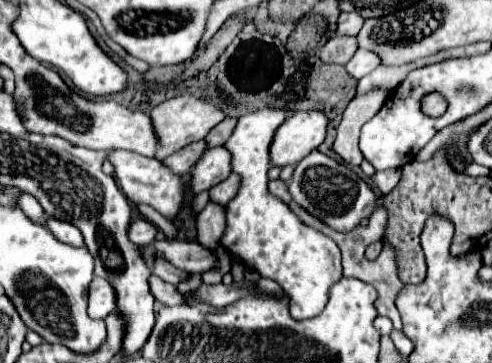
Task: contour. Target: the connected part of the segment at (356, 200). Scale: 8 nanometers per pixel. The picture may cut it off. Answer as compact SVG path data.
M313 150L295 166L293 178L289 182L289 194L311 216L319 218L329 228L343 232L343 234L359 226L363 218L369 218L377 206L373 190L351 168L335 162L333 158L325 156L319 150Z

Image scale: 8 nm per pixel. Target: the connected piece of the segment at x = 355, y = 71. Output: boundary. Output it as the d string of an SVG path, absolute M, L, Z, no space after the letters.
M357 50L357 52L353 54L353 58L345 64L345 70L347 70L355 80L359 80L359 78L363 78L365 74L373 72L377 66L379 66L377 54L369 52L369 50Z

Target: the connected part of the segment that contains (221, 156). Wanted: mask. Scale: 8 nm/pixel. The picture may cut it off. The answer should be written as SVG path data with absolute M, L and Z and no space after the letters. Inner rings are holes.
M223 146L205 150L191 170L191 192L201 194L231 174L231 156Z

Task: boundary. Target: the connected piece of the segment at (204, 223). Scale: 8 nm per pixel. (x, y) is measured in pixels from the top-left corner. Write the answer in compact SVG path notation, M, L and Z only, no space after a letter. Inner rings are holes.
M209 202L197 216L197 242L207 248L217 248L221 232L225 228L225 210L219 204Z

